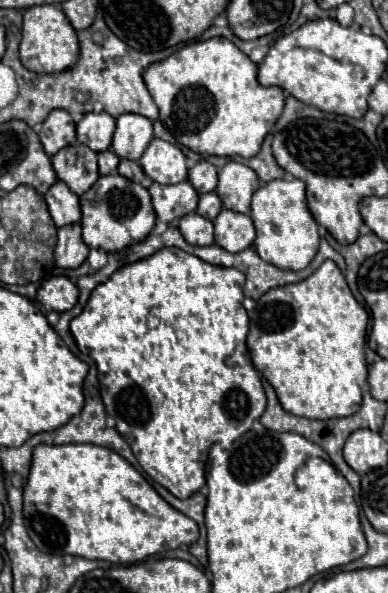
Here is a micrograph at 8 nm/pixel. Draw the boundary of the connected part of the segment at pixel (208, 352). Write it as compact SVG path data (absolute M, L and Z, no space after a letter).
M163 248L149 258L143 258L135 264L119 268L105 284L99 284L93 290L93 294L91 294L87 306L85 306L85 312L81 312L77 318L71 320L71 332L75 336L77 346L81 350L89 350L89 356L97 362L101 398L103 398L107 414L115 418L115 428L133 448L133 454L139 460L141 468L155 482L159 482L173 496L177 496L179 500L189 498L191 494L195 494L199 488L205 486L205 466L207 466L207 458L209 458L209 448L215 442L219 442L223 448L231 448L233 440L241 438L247 430L251 430L251 424L257 418L261 418L261 414L265 412L265 406L267 406L267 398L265 398L265 392L263 392L263 386L261 386L261 378L259 378L255 366L251 364L251 358L249 358L249 352L247 352L249 316L247 316L247 312L241 304L243 302L243 288L241 288L243 284L245 284L245 276L237 268L213 266L213 264L207 264L201 258L193 256L193 254L179 252L175 248L173 250Z

